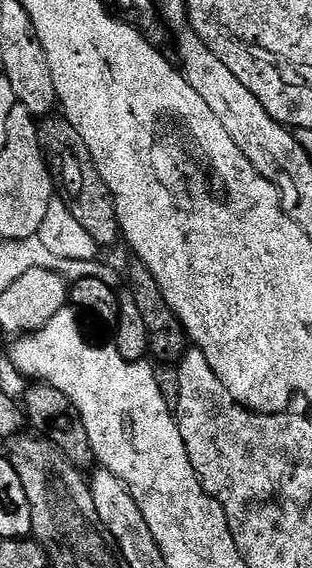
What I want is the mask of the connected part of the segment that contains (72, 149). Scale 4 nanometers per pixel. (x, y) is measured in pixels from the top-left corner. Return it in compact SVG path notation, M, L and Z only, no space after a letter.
M53 114L40 121L39 138L56 191L63 197L66 208L74 215L75 221L87 230L87 234L91 234L98 246L113 244L119 240L121 223L117 220L113 195L91 158L91 150L87 150L87 142L79 138L79 130L75 130L75 126L71 126L64 115Z

